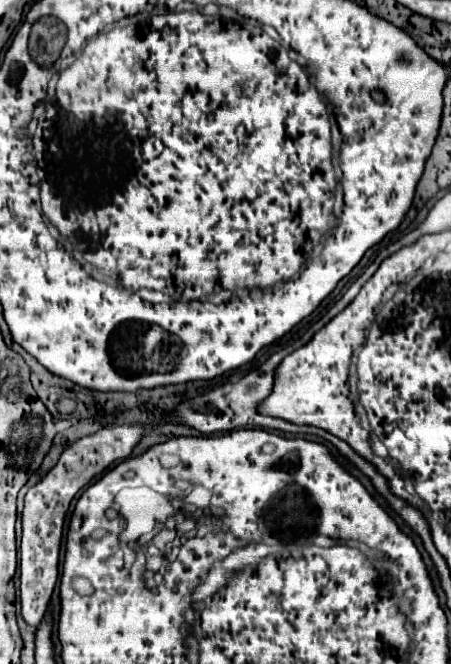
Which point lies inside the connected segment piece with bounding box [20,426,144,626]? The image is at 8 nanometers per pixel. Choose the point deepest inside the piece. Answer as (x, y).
(45, 505)

